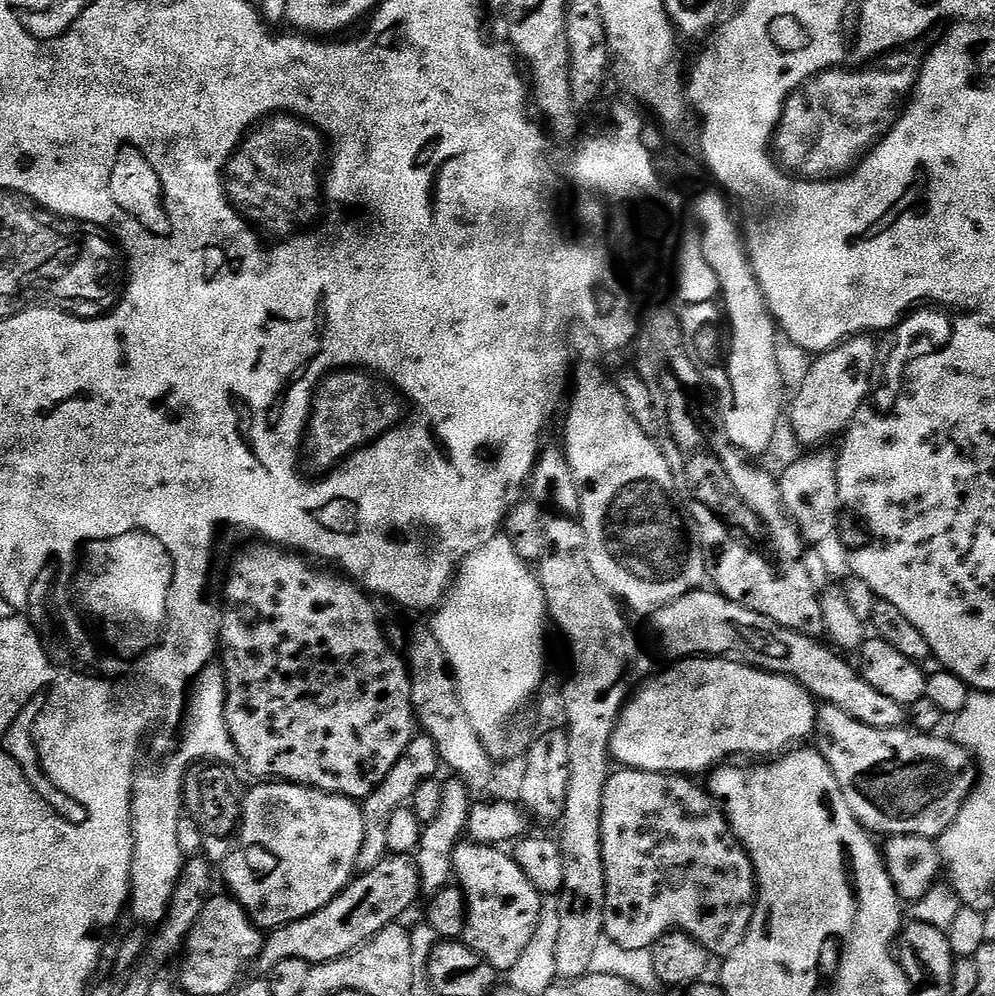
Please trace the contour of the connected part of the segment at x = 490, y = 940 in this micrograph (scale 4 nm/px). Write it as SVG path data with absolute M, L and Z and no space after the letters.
M462 842L454 854L454 876L458 886L464 891L464 901L468 904L468 925L464 928L463 939L469 948L474 948L483 960L490 962L497 970L509 970L522 956L523 951L534 937L539 924L542 894L526 878L524 871L517 866L515 859L499 847L491 844Z

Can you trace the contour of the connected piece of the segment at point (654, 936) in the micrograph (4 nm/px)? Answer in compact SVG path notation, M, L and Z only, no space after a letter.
M625 768L623 770L616 770L609 775L606 782L606 790L602 798L602 858L604 859L604 877L606 878L606 902L604 903L604 934L605 937L614 943L622 950L642 950L651 949L652 945L658 942L658 938L662 938L667 932L684 932L688 936L693 936L699 944L703 946L708 952L712 953L713 957L723 958L734 954L734 950L738 950L738 946L744 944L746 934L750 930L750 922L756 913L756 898L758 895L758 885L756 883L756 867L752 864L752 857L748 855L744 845L740 843L739 838L734 834L732 825L728 823L728 817L724 815L724 809L717 801L713 800L711 795L703 787L700 788L695 784L695 779L689 778L684 774L669 774L667 772L636 772L633 768Z

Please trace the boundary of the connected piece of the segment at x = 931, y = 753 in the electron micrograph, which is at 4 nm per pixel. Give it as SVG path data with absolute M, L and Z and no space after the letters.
M821 703L817 707L814 736L817 741L820 739L818 750L826 758L830 770L834 770L834 778L838 778L838 786L842 786L842 794L846 794L846 802L850 810L854 810L858 822L869 833L881 832L884 838L939 838L958 818L978 779L978 765L972 753L957 744L955 739L943 740L943 735L925 734L907 727L878 730L850 718L846 710L833 704Z

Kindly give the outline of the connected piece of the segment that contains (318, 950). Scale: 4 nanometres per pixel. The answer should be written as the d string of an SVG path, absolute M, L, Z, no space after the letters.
M389 854L384 857L374 870L357 875L352 883L340 893L338 898L334 898L322 910L318 910L312 916L302 918L298 922L290 922L281 928L271 929L267 933L262 950L254 962L259 975L266 978L278 962L287 962L290 959L300 958L307 964L325 964L334 962L338 958L348 956L356 948L361 948L368 940L373 940L377 934L386 926L397 923L401 919L403 912L408 912L412 908L412 903L416 899L421 899L420 891L420 871L416 867L415 859L404 854Z

